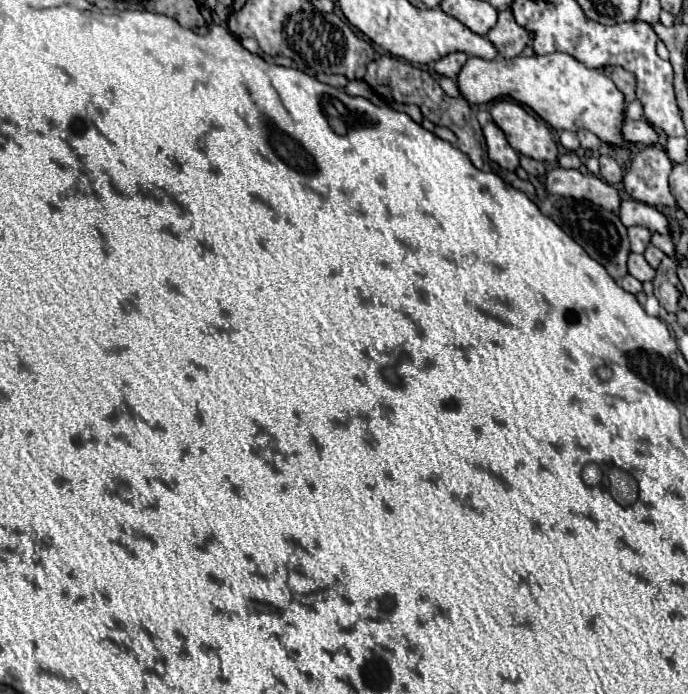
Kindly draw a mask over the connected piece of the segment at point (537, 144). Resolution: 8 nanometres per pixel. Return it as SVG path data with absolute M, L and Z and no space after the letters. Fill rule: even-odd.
M496 101L490 113L492 121L504 131L508 143L520 155L544 163L556 163L558 147L548 125L540 117L530 115L522 105L514 101Z

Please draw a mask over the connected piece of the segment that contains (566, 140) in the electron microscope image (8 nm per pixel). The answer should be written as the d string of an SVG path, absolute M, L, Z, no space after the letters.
M562 131L560 133L560 145L568 151L576 151L578 149L578 137L572 131Z

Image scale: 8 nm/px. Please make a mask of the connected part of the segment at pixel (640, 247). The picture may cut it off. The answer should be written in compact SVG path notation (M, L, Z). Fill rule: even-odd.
M630 227L630 229L628 229L628 235L630 235L632 251L634 251L634 253L644 253L644 249L646 249L648 243L650 243L652 233L650 233L646 227Z

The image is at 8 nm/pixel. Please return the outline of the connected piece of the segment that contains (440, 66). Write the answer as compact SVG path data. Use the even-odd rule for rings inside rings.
M450 53L450 55L442 57L440 61L436 61L434 69L436 69L436 73L440 73L444 77L456 79L456 75L460 73L460 69L466 61L468 61L468 55L464 55L464 53Z

